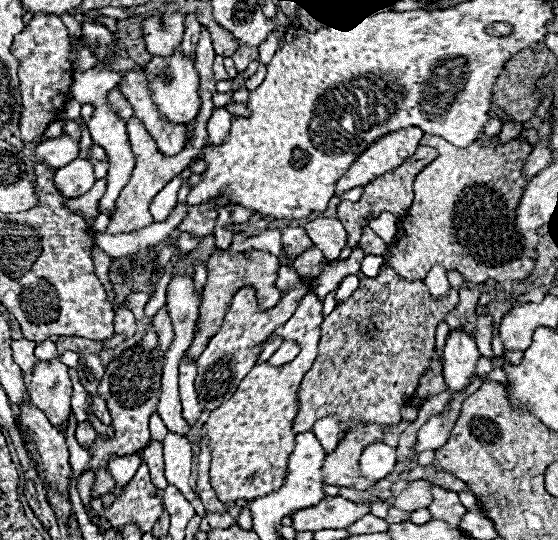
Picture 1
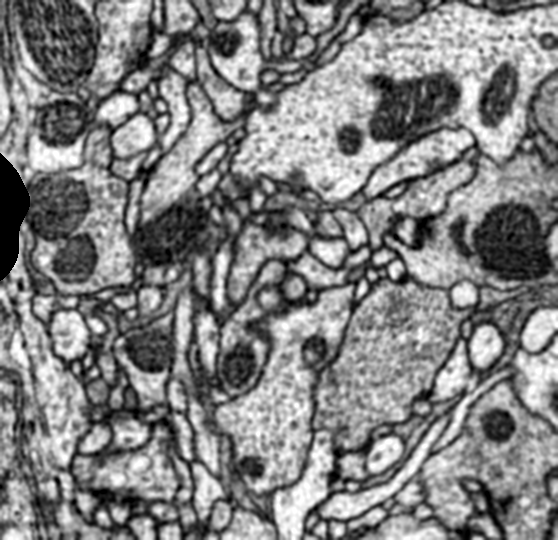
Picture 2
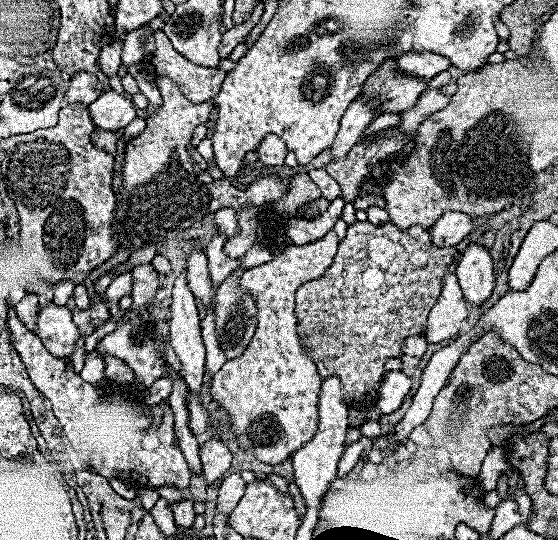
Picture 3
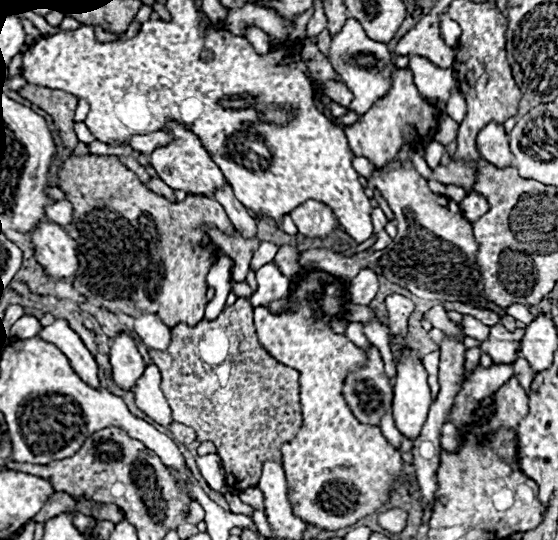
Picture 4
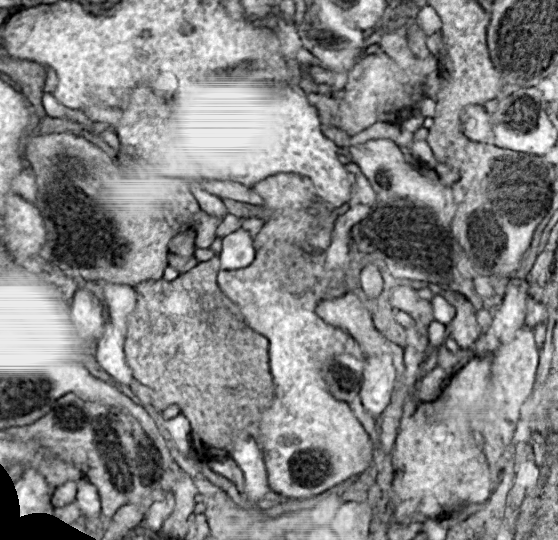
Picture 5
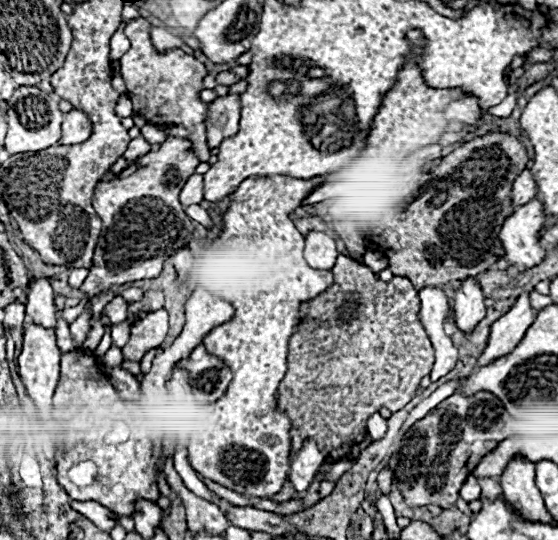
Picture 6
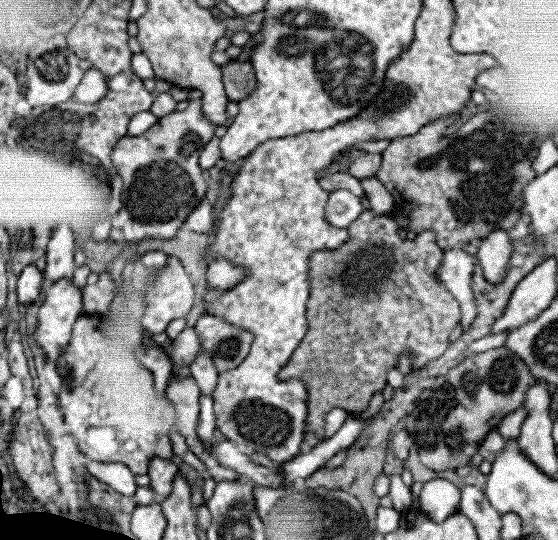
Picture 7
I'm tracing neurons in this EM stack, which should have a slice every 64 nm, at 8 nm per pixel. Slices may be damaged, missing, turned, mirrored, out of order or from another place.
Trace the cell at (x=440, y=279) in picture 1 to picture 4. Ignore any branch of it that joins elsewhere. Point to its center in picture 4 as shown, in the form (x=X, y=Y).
(x=154, y=334)

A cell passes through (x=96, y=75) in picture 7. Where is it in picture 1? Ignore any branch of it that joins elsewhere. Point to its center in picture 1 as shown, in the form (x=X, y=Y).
(x=59, y=151)

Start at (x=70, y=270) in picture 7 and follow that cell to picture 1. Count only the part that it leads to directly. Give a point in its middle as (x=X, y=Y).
(x=52, y=388)

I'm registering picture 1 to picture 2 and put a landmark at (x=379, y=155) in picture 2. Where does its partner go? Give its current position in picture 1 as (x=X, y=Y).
(x=333, y=162)

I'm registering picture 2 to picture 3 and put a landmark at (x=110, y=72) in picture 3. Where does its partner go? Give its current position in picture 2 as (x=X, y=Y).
(x=140, y=93)

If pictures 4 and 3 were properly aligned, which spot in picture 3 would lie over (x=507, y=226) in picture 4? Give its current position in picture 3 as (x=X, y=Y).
(x=71, y=166)

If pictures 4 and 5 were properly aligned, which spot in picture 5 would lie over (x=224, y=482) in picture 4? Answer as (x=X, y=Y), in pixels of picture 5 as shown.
(x=191, y=448)

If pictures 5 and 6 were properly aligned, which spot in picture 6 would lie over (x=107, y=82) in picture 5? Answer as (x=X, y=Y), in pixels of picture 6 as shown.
(x=450, y=82)

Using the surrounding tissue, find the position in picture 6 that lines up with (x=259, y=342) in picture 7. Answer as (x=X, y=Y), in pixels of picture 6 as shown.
(x=234, y=379)

